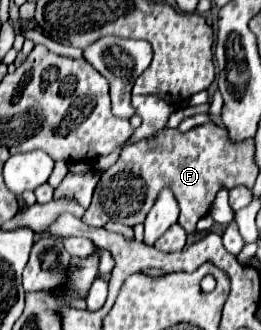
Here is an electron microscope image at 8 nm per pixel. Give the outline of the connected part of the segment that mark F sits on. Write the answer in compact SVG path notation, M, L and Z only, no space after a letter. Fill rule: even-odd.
M202 124L184 134L178 128L166 128L152 140L140 140L126 146L118 162L102 172L92 204L82 216L84 224L104 226L106 222L120 222L136 226L146 218L158 194L164 188L170 188L180 204L180 226L192 234L196 222L208 214L210 204L220 190L220 184L216 184L216 164L212 164L212 160L216 160L216 144L228 152L228 132L222 124ZM212 128L216 128L220 136L212 136Z

